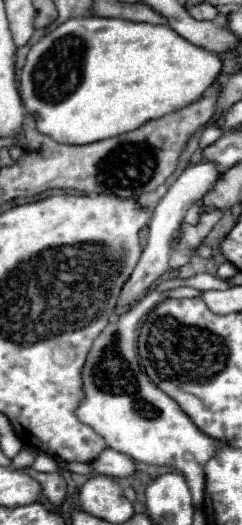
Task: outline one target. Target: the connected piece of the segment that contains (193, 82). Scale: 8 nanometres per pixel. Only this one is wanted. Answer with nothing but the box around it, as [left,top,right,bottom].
[21,16,223,144]

